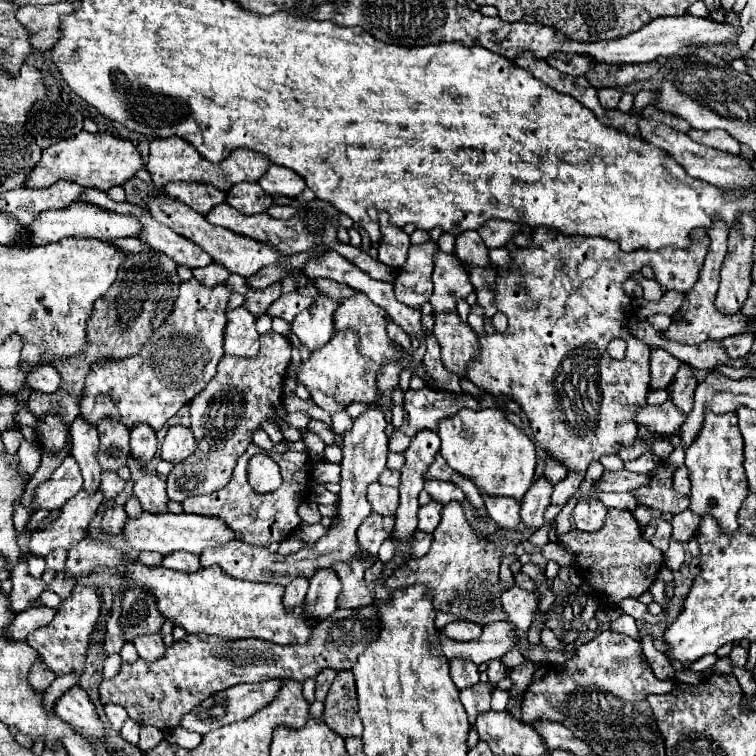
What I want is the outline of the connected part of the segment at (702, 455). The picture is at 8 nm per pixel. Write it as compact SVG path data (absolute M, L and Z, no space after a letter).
M709 412L697 440L685 450L685 466L689 468L689 480L691 480L689 510L699 518L707 514L713 516L723 532L735 532L739 528L737 512L741 508L741 502L749 494L749 488L745 484L741 448L743 444L737 426L737 414L733 412L733 414L717 416Z

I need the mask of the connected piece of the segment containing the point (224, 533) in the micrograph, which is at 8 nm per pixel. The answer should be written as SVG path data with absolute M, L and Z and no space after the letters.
M143 512L141 518L129 518L123 534L131 542L133 548L137 550L153 550L161 552L163 556L175 552L175 550L185 550L191 554L201 556L205 548L221 546L231 540L237 540L237 534L225 524L225 520L215 518L215 516L201 516L201 514L169 514L169 516L153 516L149 512Z

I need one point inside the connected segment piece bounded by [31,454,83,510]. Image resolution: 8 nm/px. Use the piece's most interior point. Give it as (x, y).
(65, 482)

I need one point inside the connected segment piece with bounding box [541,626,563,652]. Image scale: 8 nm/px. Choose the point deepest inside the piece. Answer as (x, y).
(548, 639)

